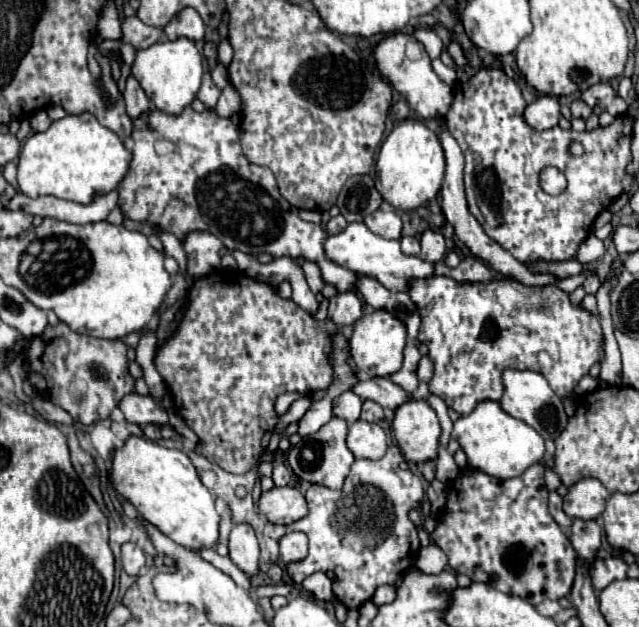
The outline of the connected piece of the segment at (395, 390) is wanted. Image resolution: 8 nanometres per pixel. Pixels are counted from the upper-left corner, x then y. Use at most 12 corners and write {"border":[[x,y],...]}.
{"border":[[384,377],[358,379],[352,391],[362,399],[396,409],[410,399]]}

